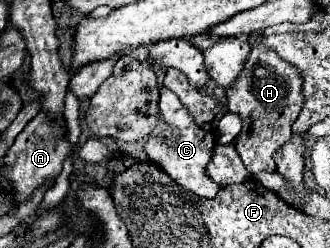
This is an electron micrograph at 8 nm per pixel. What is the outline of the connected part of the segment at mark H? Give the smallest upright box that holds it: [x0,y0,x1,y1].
[225,32,303,174]

